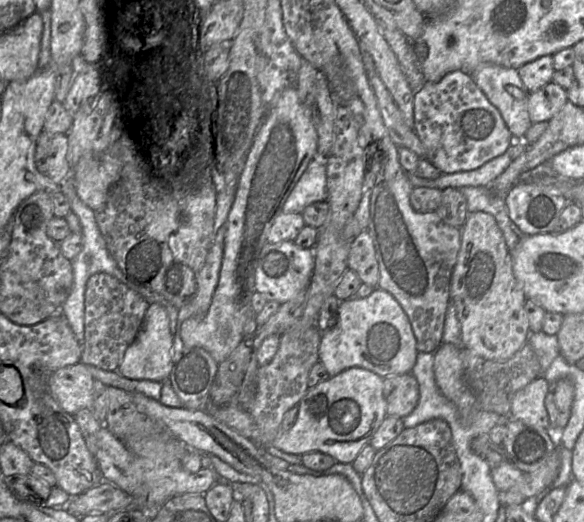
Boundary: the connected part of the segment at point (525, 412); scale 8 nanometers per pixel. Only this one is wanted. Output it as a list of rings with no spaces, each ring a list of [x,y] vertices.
[[[543,376],[531,381],[516,392],[510,409],[510,417],[535,428],[551,429],[545,407],[550,385]]]

